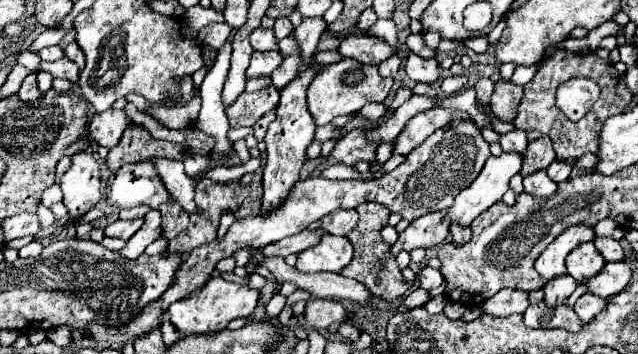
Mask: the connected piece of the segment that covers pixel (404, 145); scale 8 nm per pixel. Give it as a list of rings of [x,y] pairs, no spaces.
[[[443,107],[419,113],[413,119],[409,119],[409,123],[405,125],[405,129],[401,131],[401,135],[399,135],[399,139],[397,139],[395,147],[393,147],[393,153],[407,155],[419,143],[423,143],[429,135],[433,135],[437,129],[443,129],[443,127],[447,127],[453,121],[465,121],[465,119],[473,121],[473,117],[467,111],[443,109]]]

